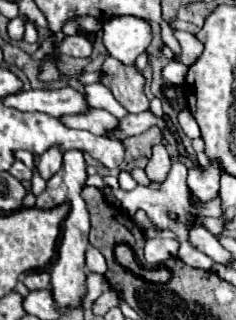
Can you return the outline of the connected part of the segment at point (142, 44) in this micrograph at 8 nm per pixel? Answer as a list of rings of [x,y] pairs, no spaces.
[[[110,18],[104,22],[104,46],[110,56],[122,64],[134,64],[134,60],[148,48],[152,40],[150,22],[142,18]]]

